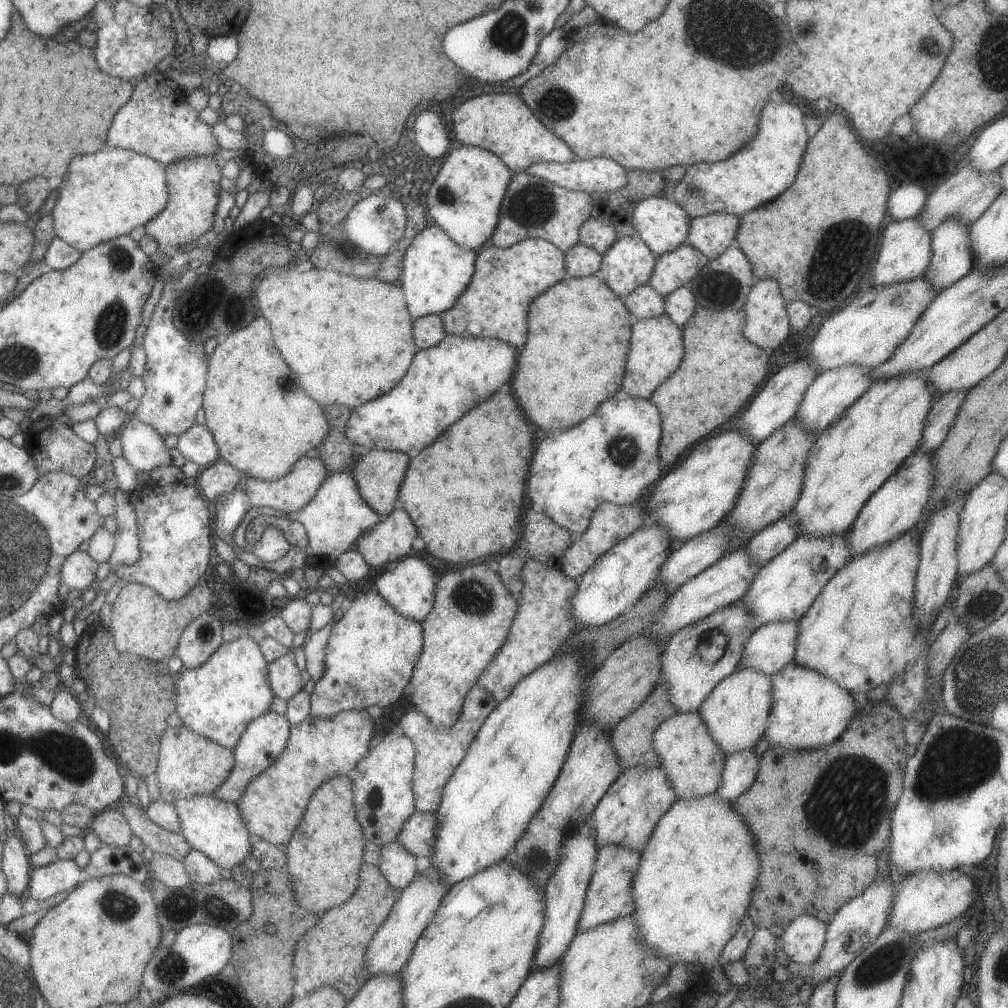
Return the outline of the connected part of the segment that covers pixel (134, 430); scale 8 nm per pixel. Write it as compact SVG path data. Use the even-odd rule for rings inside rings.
M138 420L127 421L119 436L122 457L141 473L148 474L157 466L183 466L184 456L177 447L167 448L163 437Z

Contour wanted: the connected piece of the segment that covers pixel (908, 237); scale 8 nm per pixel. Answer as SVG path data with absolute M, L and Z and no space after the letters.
M915 219L893 220L881 238L881 248L877 254L877 262L871 268L873 285L890 285L925 276L931 258L930 232Z

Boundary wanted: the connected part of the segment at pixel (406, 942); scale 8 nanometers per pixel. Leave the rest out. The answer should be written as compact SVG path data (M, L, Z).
M424 865L422 869L419 867L413 880L406 887L398 890L396 901L392 904L387 918L366 946L365 962L368 978L377 973L397 973L405 966L415 941L435 916L440 900L447 894L449 888L450 886L447 886L433 869Z

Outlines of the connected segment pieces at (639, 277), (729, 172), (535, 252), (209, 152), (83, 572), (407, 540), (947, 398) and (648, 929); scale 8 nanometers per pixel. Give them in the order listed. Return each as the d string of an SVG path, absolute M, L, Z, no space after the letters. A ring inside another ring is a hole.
M639 235L618 237L604 252L597 274L618 297L648 282L657 256Z
M767 102L761 110L761 122L755 138L723 162L692 164L686 167L685 174L673 187L671 199L690 219L709 213L727 213L739 218L747 210L775 200L793 184L795 170L799 170L799 162L809 140L805 133L803 116L803 112L789 102Z
M526 238L504 249L487 243L476 253L474 271L463 294L457 298L449 310L439 313L438 317L447 335L463 338L487 337L513 344L513 347L523 346L525 336L527 336L525 318L527 318L530 302L556 282L562 281L565 273L567 272L564 265L564 253L546 240Z
M153 70L133 82L129 100L119 107L111 122L107 142L111 147L148 156L165 167L183 159L205 156L212 157L221 168L226 161L215 153L220 147L211 132L212 126L203 123L197 117L198 112L187 104L181 90L173 88L157 70Z
M75 549L64 558L60 568L60 583L65 583L69 590L88 590L94 584L97 564L87 551Z
M393 509L382 521L359 535L354 548L373 568L385 567L393 560L409 554L411 542L417 536L409 515L402 509Z
M966 390L943 393L933 400L922 428L918 449L935 452L941 446L949 429L954 425L957 411L966 399Z
M717 793L673 801L670 809L656 822L640 852L631 887L634 902L631 916L638 926L638 939L659 957L666 958L671 966L678 962L699 964L709 977L711 989L718 995L731 990L731 983L719 962L722 948L748 916L752 893L760 875L754 836L730 802Z

